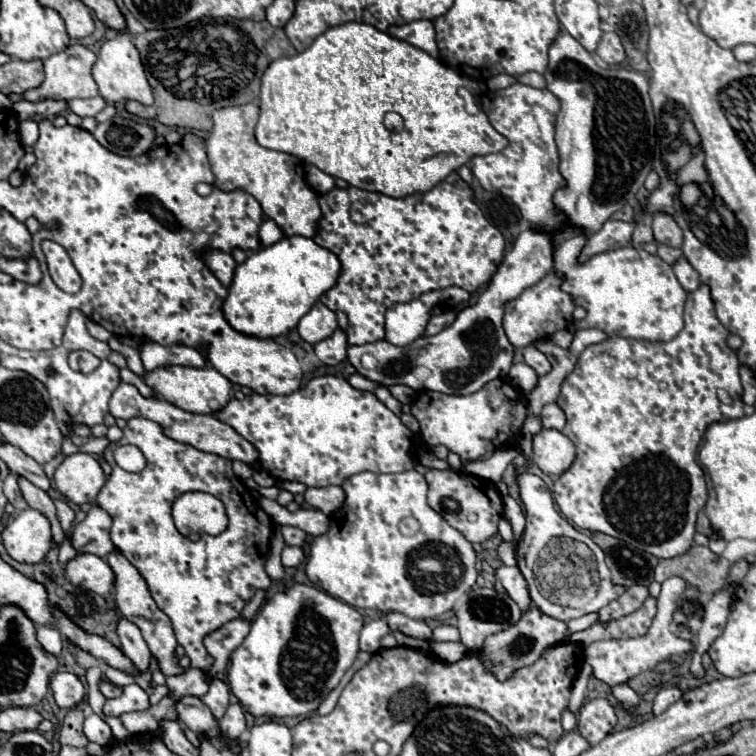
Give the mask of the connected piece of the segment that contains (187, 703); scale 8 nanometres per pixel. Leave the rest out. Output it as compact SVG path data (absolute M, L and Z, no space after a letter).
M184 697L178 701L180 721L196 733L206 733L208 737L220 737L218 723L212 717L210 709L198 697Z

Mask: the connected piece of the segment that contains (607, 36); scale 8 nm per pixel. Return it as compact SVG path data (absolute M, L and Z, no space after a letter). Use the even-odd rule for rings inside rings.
M604 33L600 45L598 45L598 51L596 55L600 59L604 59L608 65L618 65L624 61L626 53L624 53L624 47L622 47L622 41L616 33Z

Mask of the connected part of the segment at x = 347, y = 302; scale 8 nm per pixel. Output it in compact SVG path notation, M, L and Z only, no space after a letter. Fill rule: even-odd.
M450 173L442 183L422 195L408 195L402 199L388 197L376 191L364 191L358 187L338 189L318 195L322 217L314 241L334 251L342 263L342 273L336 287L322 295L322 303L332 311L344 311L348 315L346 339L348 345L366 345L384 337L384 313L394 303L418 299L426 291L444 289L450 285L462 287L468 293L478 291L488 283L492 271L504 257L506 241L502 233L486 221L480 207L472 201L472 189L458 173Z

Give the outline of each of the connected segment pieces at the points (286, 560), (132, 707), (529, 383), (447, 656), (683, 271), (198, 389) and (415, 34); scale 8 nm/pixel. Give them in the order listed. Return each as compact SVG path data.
M286 545L281 553L281 561L284 567L298 567L304 561L304 549Z
M126 685L122 697L108 699L104 703L104 709L102 711L104 711L106 717L110 717L110 715L120 717L122 713L128 713L128 711L144 711L148 707L150 707L148 693L142 687L138 687L138 685Z
M514 363L514 365L510 367L508 377L510 377L510 383L512 383L514 387L518 387L524 395L530 393L530 391L538 385L538 375L536 375L536 371L534 371L530 365L526 365L526 363Z
M432 643L430 649L436 653L438 659L448 661L448 663L454 663L456 659L462 659L468 653L468 649L462 643Z
M680 257L672 269L674 269L674 273L676 273L676 277L686 293L692 293L700 287L700 275L692 269L692 265L684 257Z
M158 367L156 371L146 373L144 381L154 389L154 393L162 399L166 399L168 403L190 411L190 413L198 413L198 415L214 415L218 411L222 411L228 401L232 399L232 383L230 379L226 379L222 373L218 373L212 367Z
M418 19L418 21L412 21L412 23L400 25L400 27L390 27L388 33L392 37L404 39L406 43L412 43L414 47L426 51L428 55L432 55L436 59L440 57L440 51L438 51L438 45L436 45L434 23L428 21L428 19Z

